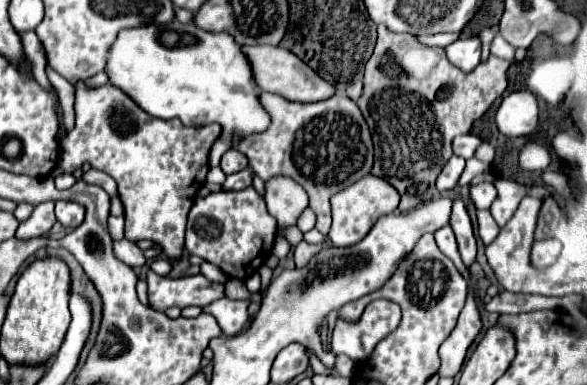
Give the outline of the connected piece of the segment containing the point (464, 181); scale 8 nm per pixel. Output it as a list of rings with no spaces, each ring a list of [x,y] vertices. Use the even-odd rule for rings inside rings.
[[[475,157],[467,160],[465,169],[458,180],[458,184],[460,186],[470,185],[471,180],[475,176],[485,172],[487,167],[487,165],[485,165],[480,160],[477,160]]]

